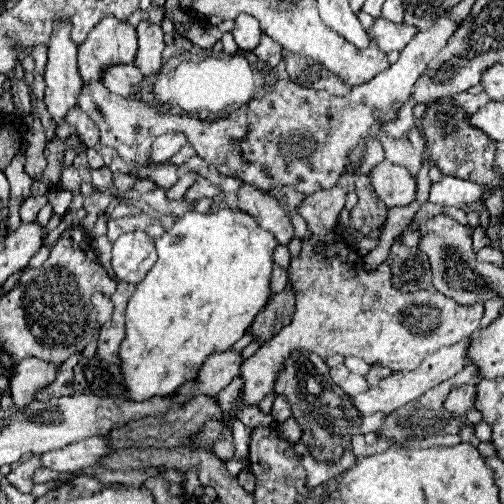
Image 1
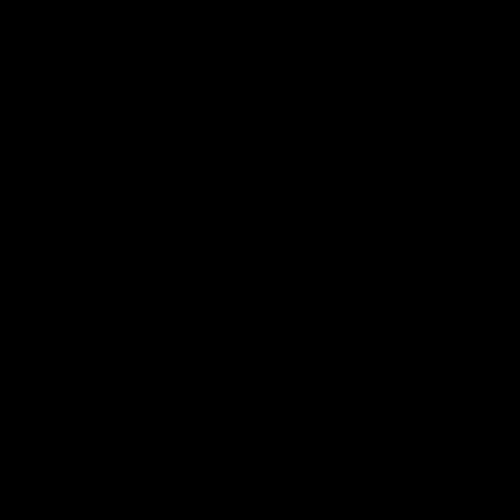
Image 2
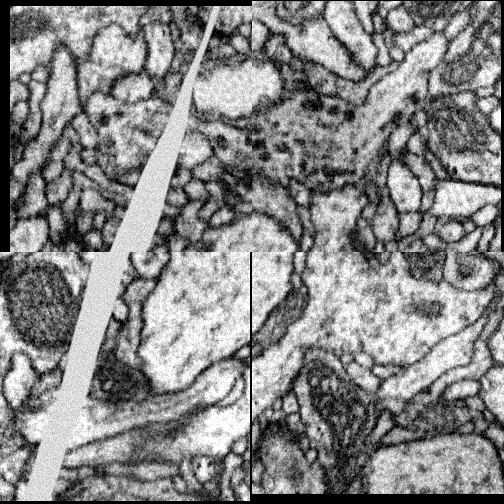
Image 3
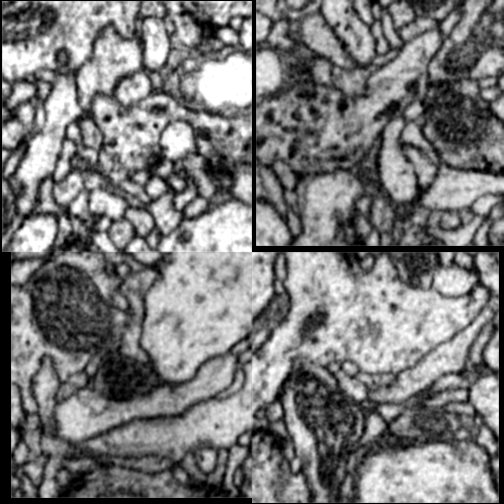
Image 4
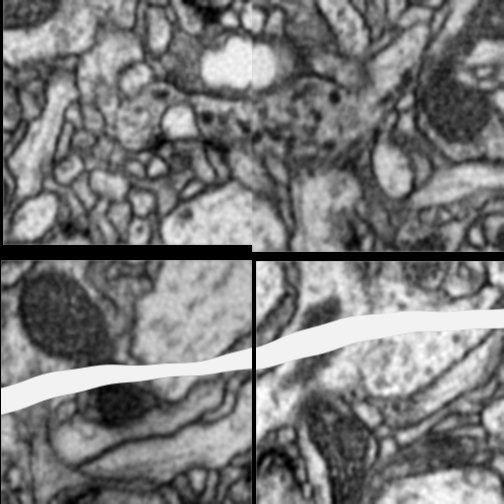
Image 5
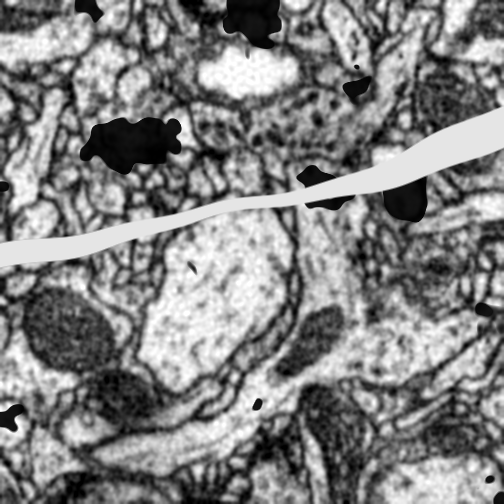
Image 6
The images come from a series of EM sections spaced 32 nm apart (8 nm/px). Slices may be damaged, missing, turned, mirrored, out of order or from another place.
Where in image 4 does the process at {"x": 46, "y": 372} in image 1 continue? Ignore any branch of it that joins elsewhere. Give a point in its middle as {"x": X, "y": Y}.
{"x": 45, "y": 385}

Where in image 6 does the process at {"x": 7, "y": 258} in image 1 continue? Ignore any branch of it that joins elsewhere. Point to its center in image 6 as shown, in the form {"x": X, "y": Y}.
{"x": 31, "y": 227}

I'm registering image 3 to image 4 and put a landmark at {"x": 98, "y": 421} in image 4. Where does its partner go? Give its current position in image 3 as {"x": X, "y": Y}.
{"x": 96, "y": 428}

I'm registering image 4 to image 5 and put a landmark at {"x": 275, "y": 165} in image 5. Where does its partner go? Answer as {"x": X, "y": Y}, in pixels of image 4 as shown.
{"x": 280, "y": 166}

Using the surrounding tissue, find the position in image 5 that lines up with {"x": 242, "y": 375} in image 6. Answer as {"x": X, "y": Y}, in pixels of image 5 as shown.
{"x": 242, "y": 385}

